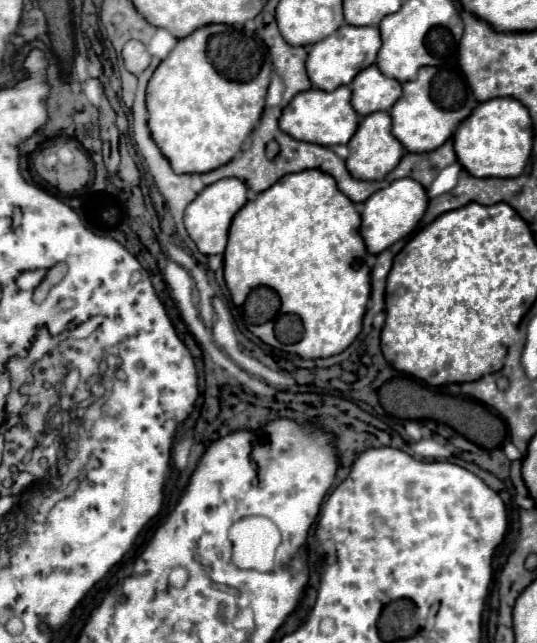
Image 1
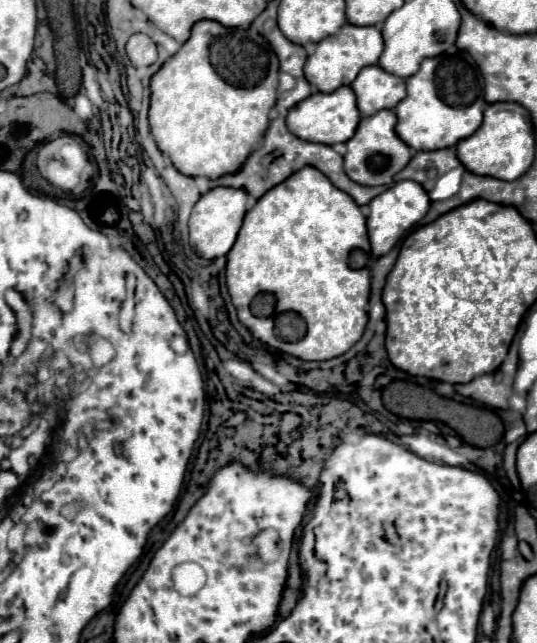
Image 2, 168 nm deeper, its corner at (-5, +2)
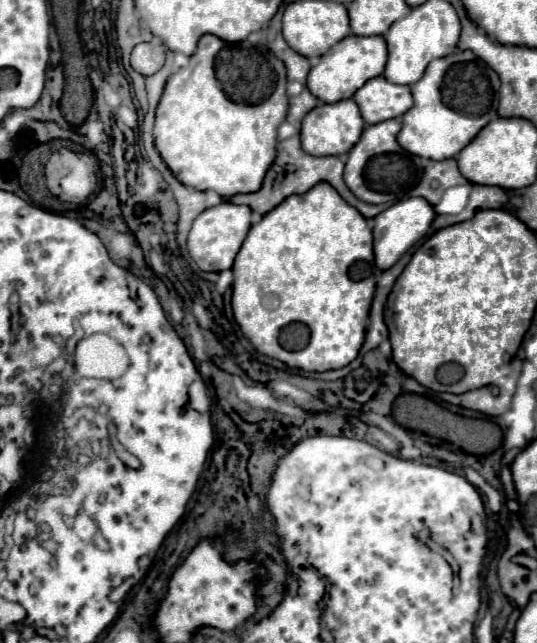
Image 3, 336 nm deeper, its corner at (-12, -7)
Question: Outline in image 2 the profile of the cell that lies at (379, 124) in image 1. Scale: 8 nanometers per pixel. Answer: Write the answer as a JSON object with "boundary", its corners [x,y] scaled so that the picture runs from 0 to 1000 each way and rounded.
{"boundary":[[[732,170],[706,173],[691,182],[676,182],[665,207],[646,219],[642,238],[642,269],[672,288],[728,288],[732,275],[762,253],[769,244],[765,229],[758,229],[736,207],[739,182]]]}

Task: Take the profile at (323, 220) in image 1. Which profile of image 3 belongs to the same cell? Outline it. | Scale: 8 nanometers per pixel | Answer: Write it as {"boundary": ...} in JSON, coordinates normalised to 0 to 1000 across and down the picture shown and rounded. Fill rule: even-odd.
{"boundary":[[[596,283],[596,289],[585,289],[574,302],[533,308],[466,355],[432,414],[436,498],[466,535],[492,554],[574,579],[641,572],[667,554],[678,532],[685,482],[700,448],[693,420],[693,358],[685,355],[682,339],[667,327],[655,327],[655,320],[648,320],[618,289]],[[544,501],[570,504],[577,513],[574,538],[562,544],[533,544],[518,532],[523,513]]]}

